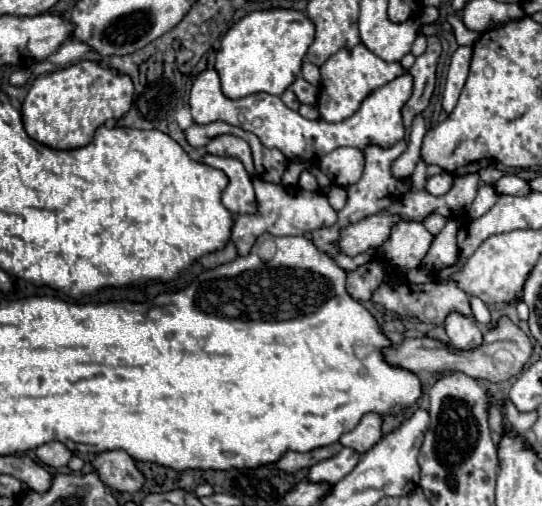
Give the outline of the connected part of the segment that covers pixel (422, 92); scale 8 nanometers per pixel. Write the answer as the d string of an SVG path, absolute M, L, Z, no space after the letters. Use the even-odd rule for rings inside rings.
M430 36L426 52L422 56L418 56L414 66L408 70L414 78L414 90L412 90L412 96L402 110L404 126L410 126L412 120L418 114L422 114L422 110L430 104L434 84L436 84L436 66L438 66L440 52L442 52L442 46L440 46L438 36Z

